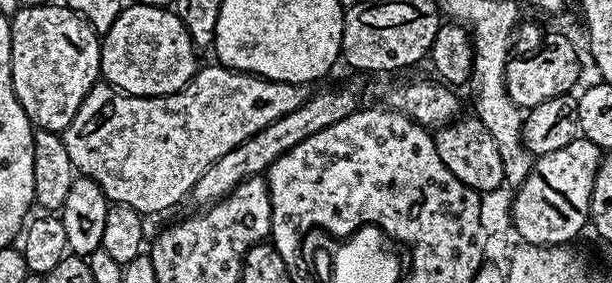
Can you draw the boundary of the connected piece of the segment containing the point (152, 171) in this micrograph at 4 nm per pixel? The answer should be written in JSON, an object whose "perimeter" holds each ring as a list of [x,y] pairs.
{"perimeter":[[[212,63],[198,68],[195,76],[177,93],[168,93],[162,97],[136,97],[116,89],[108,83],[98,83],[87,91],[75,119],[63,131],[63,138],[70,155],[74,170],[82,177],[90,177],[105,193],[114,205],[126,205],[136,213],[161,213],[193,192],[193,184],[231,147],[239,147],[243,139],[263,131],[267,123],[275,123],[284,113],[295,111],[305,102],[307,93],[302,86],[266,81],[252,73],[239,73],[236,69],[227,69],[220,63]]]}

